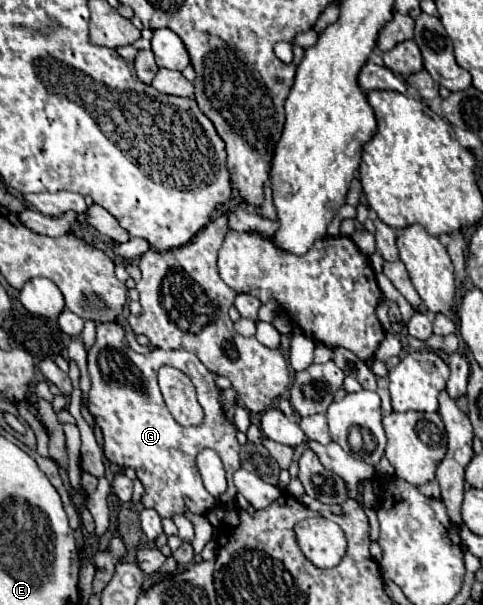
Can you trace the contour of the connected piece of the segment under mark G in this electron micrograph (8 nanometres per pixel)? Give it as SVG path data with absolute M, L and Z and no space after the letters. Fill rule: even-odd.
M101 323L97 327L97 341L87 351L89 363L89 411L95 423L103 431L103 451L111 463L119 467L135 469L139 481L145 487L143 505L155 509L161 517L171 517L173 513L183 515L185 511L203 515L215 507L215 499L203 487L201 475L195 465L195 457L205 447L217 451L227 473L227 491L221 501L233 501L237 489L231 475L239 469L239 441L235 437L237 429L233 421L227 421L225 411L219 401L219 387L215 385L213 373L199 363L199 359L187 351L163 351L155 349L147 355L135 353L123 337L123 329L117 323ZM163 365L171 365L183 371L195 385L197 401L203 407L203 421L199 425L183 427L169 413L163 395L157 385L157 371Z

